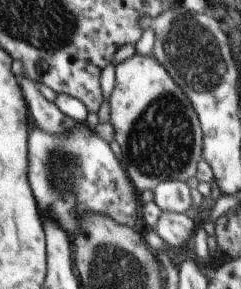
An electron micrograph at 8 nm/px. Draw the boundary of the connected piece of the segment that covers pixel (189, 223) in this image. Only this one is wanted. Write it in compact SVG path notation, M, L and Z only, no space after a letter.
M163 211L159 216L155 229L158 236L170 246L171 250L177 250L180 246L188 244L198 228L198 221L190 219L188 213L171 213Z

